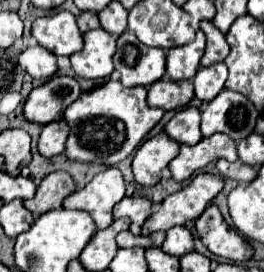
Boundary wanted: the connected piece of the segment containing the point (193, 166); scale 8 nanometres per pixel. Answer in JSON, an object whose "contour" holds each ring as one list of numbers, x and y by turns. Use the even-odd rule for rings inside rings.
{"contour":[[223,133,205,137,193,147,181,145,181,153,169,163,169,169,173,179,181,183,217,159,237,161,237,145]]}

